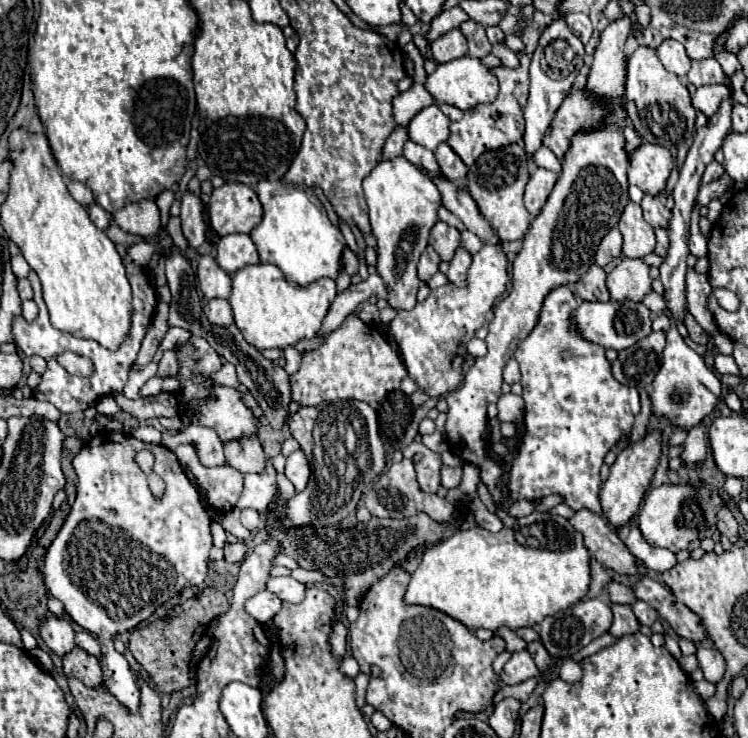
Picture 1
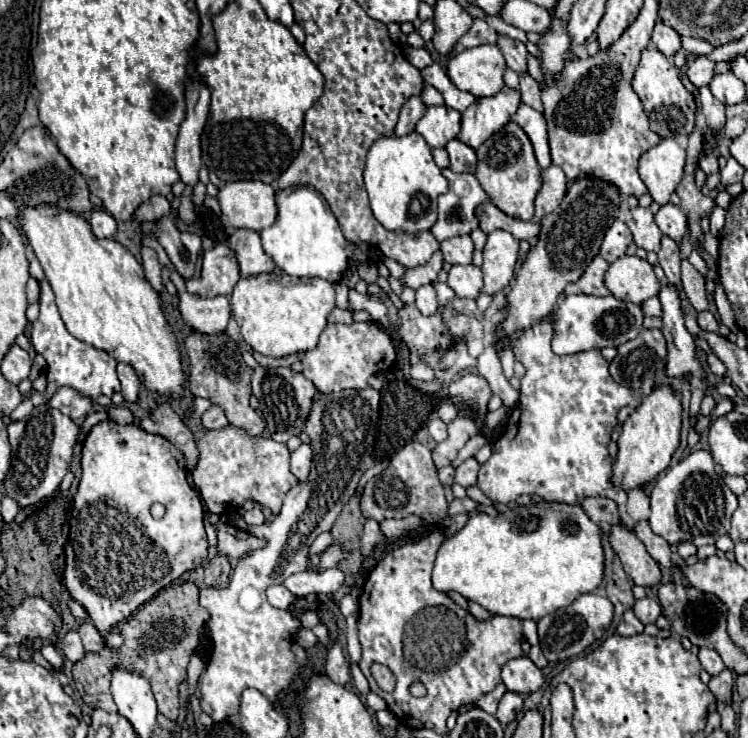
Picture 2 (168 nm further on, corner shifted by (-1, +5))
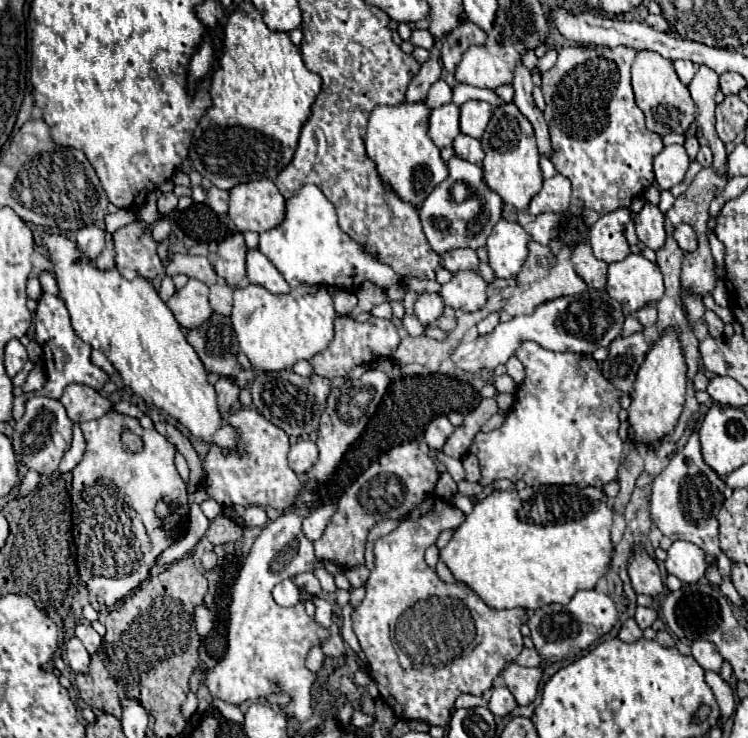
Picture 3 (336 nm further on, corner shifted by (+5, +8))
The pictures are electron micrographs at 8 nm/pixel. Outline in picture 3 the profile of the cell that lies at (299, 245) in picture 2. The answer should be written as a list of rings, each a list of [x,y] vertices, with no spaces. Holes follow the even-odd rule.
[[[306,185],[288,199],[286,219],[272,231],[260,235],[258,249],[274,263],[292,289],[302,283],[318,283],[356,293],[364,281],[370,281],[380,289],[388,289],[402,281],[390,265],[380,263],[374,255],[366,253],[340,229],[334,205],[316,185]]]

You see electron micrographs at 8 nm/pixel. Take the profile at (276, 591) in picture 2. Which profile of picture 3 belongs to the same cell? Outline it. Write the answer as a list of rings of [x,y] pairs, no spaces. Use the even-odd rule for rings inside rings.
[[[288,579],[278,583],[274,587],[272,595],[274,595],[274,601],[278,605],[282,605],[282,607],[294,607],[296,603],[300,603],[300,589],[292,581],[288,581]]]

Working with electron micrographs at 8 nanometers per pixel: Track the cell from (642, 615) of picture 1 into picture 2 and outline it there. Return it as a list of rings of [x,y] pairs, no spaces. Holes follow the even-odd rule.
[[[640,598],[634,602],[632,612],[640,618],[642,624],[654,624],[656,618],[662,614],[662,606],[658,604],[658,600],[652,598]]]

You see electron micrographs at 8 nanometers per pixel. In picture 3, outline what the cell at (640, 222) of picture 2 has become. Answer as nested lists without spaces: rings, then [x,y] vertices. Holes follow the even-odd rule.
[[[646,203],[642,207],[642,211],[636,215],[636,233],[638,233],[638,239],[654,251],[658,251],[664,245],[666,241],[664,213],[658,209],[658,205]]]

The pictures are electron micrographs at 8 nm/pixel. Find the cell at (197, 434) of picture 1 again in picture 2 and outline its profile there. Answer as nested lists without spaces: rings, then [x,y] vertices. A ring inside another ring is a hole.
[[[210,406],[210,410],[202,414],[202,426],[206,430],[222,430],[226,424],[228,420],[224,418],[224,412],[220,410],[220,406]]]

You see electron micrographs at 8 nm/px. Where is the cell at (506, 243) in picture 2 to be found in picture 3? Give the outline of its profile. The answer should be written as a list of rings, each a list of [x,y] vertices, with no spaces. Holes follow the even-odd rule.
[[[500,219],[494,225],[486,247],[488,247],[490,267],[494,269],[496,277],[506,279],[520,273],[528,257],[528,241],[530,235],[524,231],[520,223]]]

